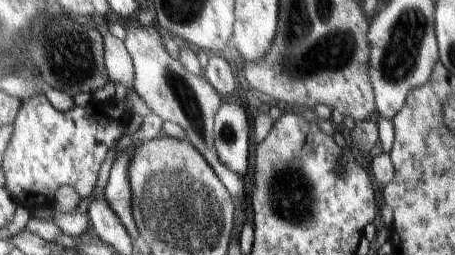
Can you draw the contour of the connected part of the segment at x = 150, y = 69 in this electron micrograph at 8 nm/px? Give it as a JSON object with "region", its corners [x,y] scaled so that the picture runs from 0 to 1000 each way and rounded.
{"region":[[[299,63],[266,86],[277,118],[277,149],[270,165],[292,239],[292,345],[332,435],[354,459],[360,478],[382,478],[404,502],[411,529],[409,553],[444,604],[457,647],[475,675],[501,757],[512,773],[516,898],[510,933],[525,937],[525,914],[541,859],[536,847],[534,694],[516,682],[479,624],[470,576],[468,498],[475,439],[490,400],[488,384],[451,302],[415,282],[393,231],[380,231],[369,212],[356,165],[358,145],[334,94],[312,102]]]}

